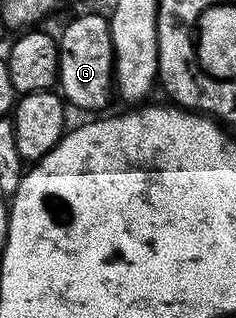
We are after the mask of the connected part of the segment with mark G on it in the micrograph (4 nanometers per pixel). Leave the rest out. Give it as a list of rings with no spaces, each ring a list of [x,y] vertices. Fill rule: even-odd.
[[[76,16],[64,28],[64,33],[59,33],[60,45],[60,74],[58,77],[58,92],[69,105],[81,108],[88,114],[96,114],[99,108],[104,108],[114,100],[114,69],[116,66],[115,50],[112,48],[109,17],[104,16]]]

